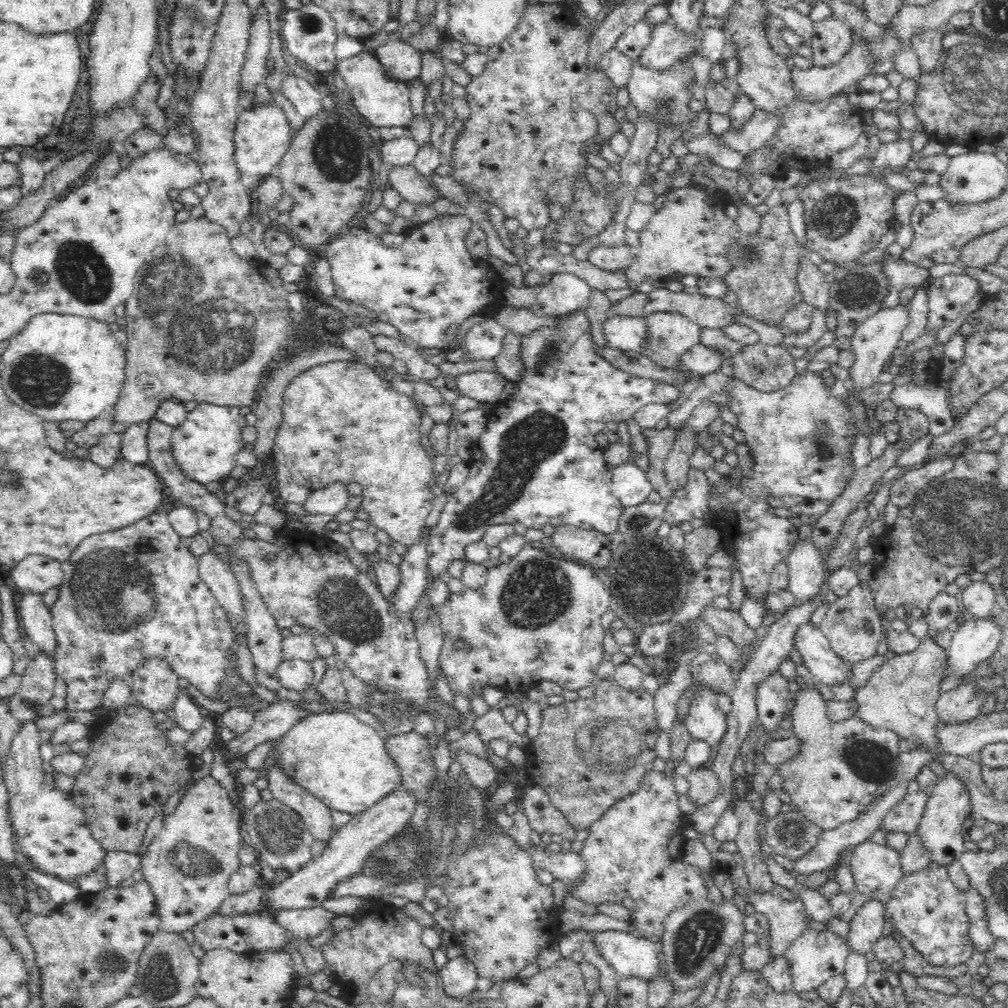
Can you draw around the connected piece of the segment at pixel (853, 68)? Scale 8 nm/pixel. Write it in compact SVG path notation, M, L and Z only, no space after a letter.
M854 42L840 62L827 67L814 65L805 69L794 65L791 77L800 95L820 102L829 94L846 92L846 86L851 89L854 82L858 82L867 73L866 59L861 43Z

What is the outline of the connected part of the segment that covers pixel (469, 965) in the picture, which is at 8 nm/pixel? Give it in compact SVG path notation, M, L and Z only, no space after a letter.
M464 955L448 959L440 968L438 974L441 982L444 983L446 993L456 997L474 991L479 978L476 963Z

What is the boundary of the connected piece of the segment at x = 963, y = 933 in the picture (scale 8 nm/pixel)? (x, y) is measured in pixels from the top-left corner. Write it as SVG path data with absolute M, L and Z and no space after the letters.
M929 864L916 875L903 877L894 889L892 898L886 904L886 912L893 920L893 925L924 956L937 966L964 964L972 956L972 943L968 936L968 919L964 912L964 892L960 892L948 877L947 867Z

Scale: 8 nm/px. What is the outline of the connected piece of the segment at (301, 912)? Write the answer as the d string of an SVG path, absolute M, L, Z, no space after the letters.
M314 905L306 908L282 910L273 914L272 918L290 929L292 933L312 938L318 936L328 928L332 920L336 920L340 916L344 916L344 914L332 912L322 905Z

